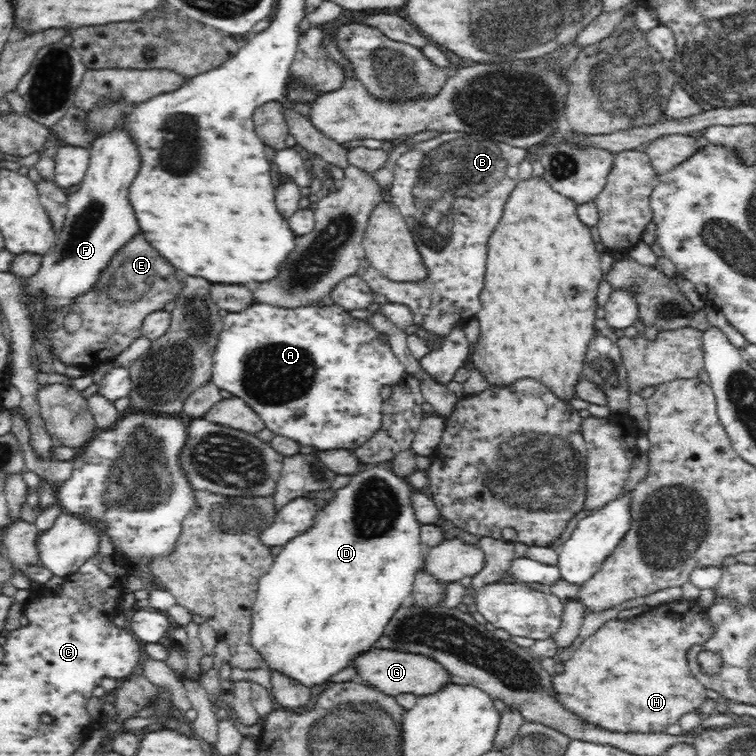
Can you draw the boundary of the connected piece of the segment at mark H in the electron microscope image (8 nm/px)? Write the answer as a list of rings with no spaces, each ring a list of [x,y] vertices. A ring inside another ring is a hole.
[[[680,597],[655,607],[650,606],[639,615],[639,619],[617,618],[607,621],[563,662],[564,671],[553,675],[552,683],[559,704],[578,714],[582,721],[588,721],[610,732],[662,732],[670,724],[676,724],[680,716],[697,710],[707,699],[707,689],[694,679],[688,669],[686,650],[692,644],[704,644],[714,636],[716,625],[708,615],[708,609],[702,605],[700,597]]]

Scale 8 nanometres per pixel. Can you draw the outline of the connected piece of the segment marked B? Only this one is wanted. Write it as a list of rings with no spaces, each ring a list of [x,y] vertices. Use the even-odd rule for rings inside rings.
[[[448,133],[436,135],[434,138],[429,138],[426,142],[418,142],[416,146],[411,147],[410,150],[404,151],[399,158],[396,159],[393,168],[393,181],[391,182],[389,194],[391,202],[395,204],[398,211],[405,218],[409,230],[415,235],[415,243],[422,255],[424,263],[426,263],[427,277],[418,282],[392,282],[389,278],[381,275],[378,270],[371,264],[364,260],[364,272],[361,277],[368,283],[368,286],[382,294],[388,299],[390,303],[398,303],[408,305],[416,324],[424,324],[424,328],[428,328],[430,333],[434,336],[446,336],[450,332],[452,326],[456,322],[464,322],[468,316],[474,316],[480,310],[480,292],[484,286],[484,264],[486,264],[487,242],[490,240],[490,230],[494,230],[494,226],[498,226],[498,218],[502,218],[502,202],[506,202],[506,198],[510,198],[510,190],[514,190],[514,182],[518,182],[518,166],[522,166],[522,161],[526,159],[526,150],[518,148],[517,146],[510,146],[504,142],[494,142],[492,140],[478,138],[472,133]]]

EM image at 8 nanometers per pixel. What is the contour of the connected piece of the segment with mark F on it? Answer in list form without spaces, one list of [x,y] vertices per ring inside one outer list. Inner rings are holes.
[[[123,121],[118,122],[109,132],[102,133],[96,138],[89,149],[89,165],[85,177],[80,183],[80,188],[67,198],[67,213],[64,226],[60,234],[56,234],[56,241],[50,250],[43,255],[40,266],[28,281],[32,282],[32,294],[42,290],[48,298],[48,310],[56,310],[64,304],[70,304],[74,298],[88,292],[96,280],[100,271],[106,266],[106,262],[112,258],[114,250],[120,248],[139,233],[138,219],[130,200],[130,184],[134,182],[140,167],[138,145],[134,144],[134,137],[130,136]]]

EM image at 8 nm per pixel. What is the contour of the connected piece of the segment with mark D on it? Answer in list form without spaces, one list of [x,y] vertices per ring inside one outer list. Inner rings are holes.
[[[372,468],[366,470],[358,476],[354,476],[345,488],[337,490],[336,496],[332,500],[325,502],[322,510],[315,515],[314,526],[308,528],[302,534],[291,538],[291,540],[275,552],[270,570],[260,577],[257,595],[251,608],[251,625],[249,630],[249,639],[253,649],[259,652],[265,668],[270,672],[279,672],[282,676],[299,682],[308,689],[322,688],[329,684],[330,678],[352,665],[352,660],[358,658],[360,654],[368,652],[374,648],[374,642],[382,637],[386,630],[386,625],[404,602],[404,598],[411,596],[413,584],[417,570],[422,568],[424,556],[428,548],[422,545],[420,538],[421,522],[415,517],[413,502],[410,501],[412,490],[406,482],[398,480],[393,470],[384,470],[384,468]]]

